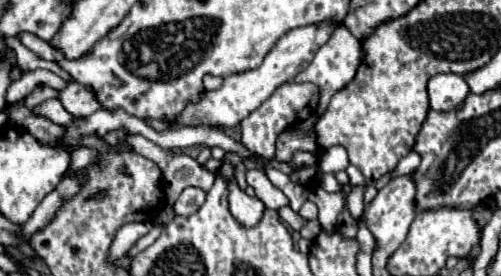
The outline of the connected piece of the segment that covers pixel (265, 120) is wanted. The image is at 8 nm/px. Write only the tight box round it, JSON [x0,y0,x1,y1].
[240,84,318,158]

